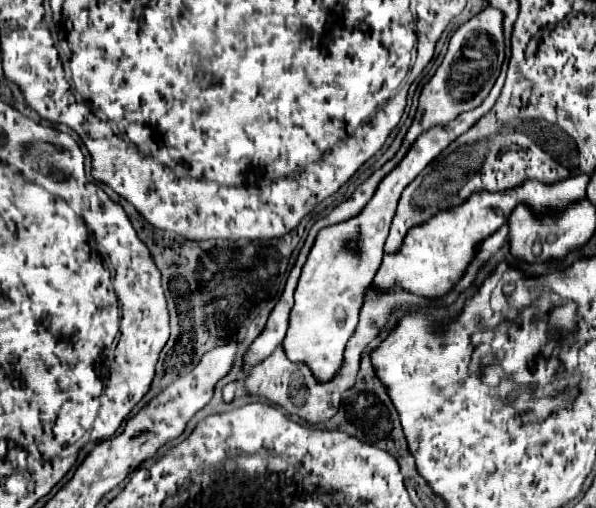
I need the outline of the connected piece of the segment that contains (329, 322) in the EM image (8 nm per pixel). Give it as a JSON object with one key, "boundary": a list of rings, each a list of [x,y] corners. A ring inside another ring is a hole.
{"boundary":[[[489,93],[489,97],[473,111],[463,113],[449,125],[433,127],[425,131],[415,145],[407,151],[403,161],[379,183],[373,199],[365,205],[365,209],[337,225],[323,227],[311,247],[311,253],[303,265],[297,289],[295,289],[295,305],[289,313],[289,329],[283,339],[283,349],[289,361],[303,363],[315,373],[319,381],[331,381],[341,369],[345,343],[355,333],[361,301],[365,299],[365,289],[373,283],[373,277],[383,259],[383,245],[389,235],[389,225],[395,215],[395,207],[401,191],[459,135],[463,135],[471,125],[477,123],[497,101],[499,93]]]}

